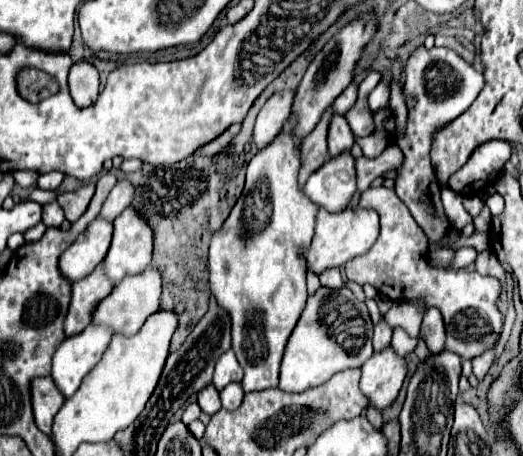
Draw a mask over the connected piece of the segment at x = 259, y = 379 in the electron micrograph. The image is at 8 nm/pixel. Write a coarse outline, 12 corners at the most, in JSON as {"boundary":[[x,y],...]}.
{"boundary":[[292,121],[208,249],[244,391],[278,385],[314,205]]}

